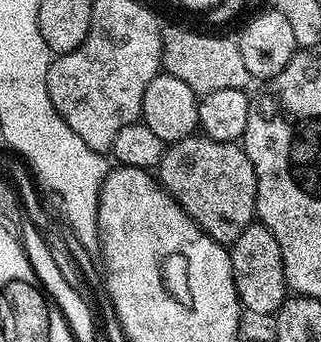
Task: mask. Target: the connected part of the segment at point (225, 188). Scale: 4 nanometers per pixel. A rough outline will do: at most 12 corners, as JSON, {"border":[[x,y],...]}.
{"border":[[195,134],[156,179],[217,244],[256,220],[241,143]]}

